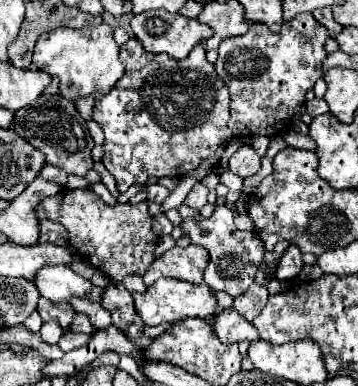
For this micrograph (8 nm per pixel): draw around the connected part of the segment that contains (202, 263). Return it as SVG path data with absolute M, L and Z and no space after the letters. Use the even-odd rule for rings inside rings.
M189 244L185 248L171 248L161 258L153 260L151 268L145 272L145 286L151 286L159 278L175 278L191 284L203 282L203 270L207 268L209 252L203 246Z

